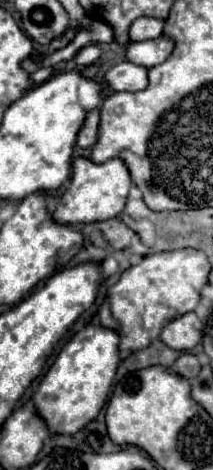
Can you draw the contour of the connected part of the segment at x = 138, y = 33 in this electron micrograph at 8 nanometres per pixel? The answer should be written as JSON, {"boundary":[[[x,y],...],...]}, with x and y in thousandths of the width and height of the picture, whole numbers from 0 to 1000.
{"boundary":[[[643,38],[606,64],[606,77],[624,89],[643,85],[718,85],[718,81],[746,81],[765,72],[765,43],[737,43],[737,38]]]}

